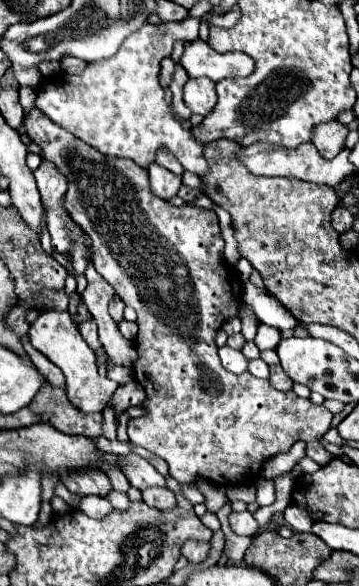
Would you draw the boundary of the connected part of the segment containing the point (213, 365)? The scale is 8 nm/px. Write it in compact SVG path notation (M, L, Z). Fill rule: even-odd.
M32 109L24 117L24 123L28 137L42 149L42 159L52 161L68 179L64 207L92 237L92 263L96 271L138 315L138 363L134 363L132 369L134 379L146 391L148 403L144 405L142 417L128 421L130 443L162 457L178 483L206 479L216 485L252 485L266 459L286 453L300 439L306 443L318 441L318 437L330 429L332 421L332 413L324 405L300 399L294 391L276 391L270 387L268 379L258 379L248 371L244 375L234 375L220 363L214 339L226 319L240 317L242 279L238 271L228 267L222 259L224 239L216 213L194 205L174 207L158 199L150 191L146 169L130 159L108 157L84 141L76 141L72 133L50 121L38 109Z

